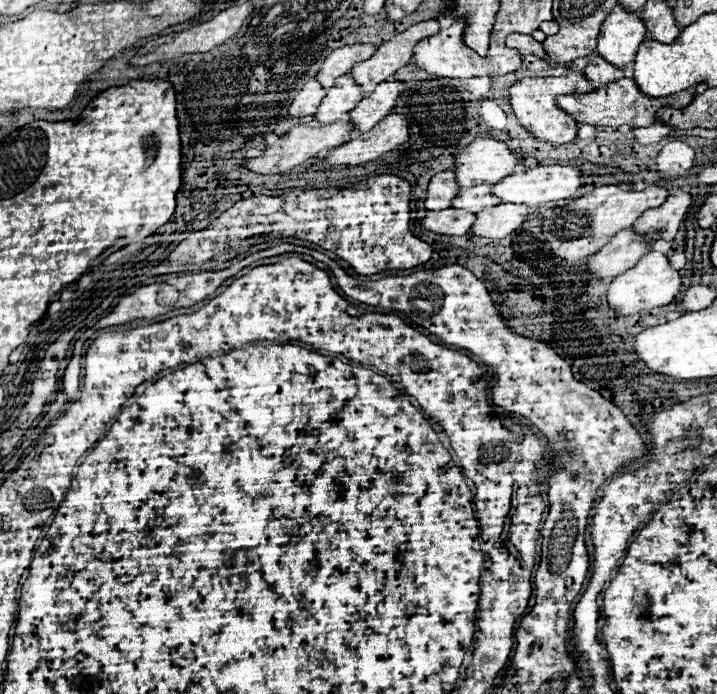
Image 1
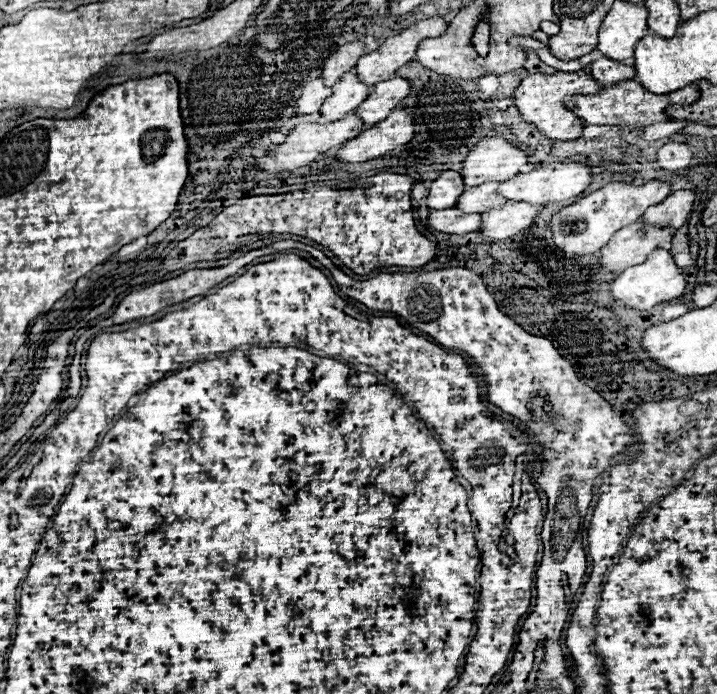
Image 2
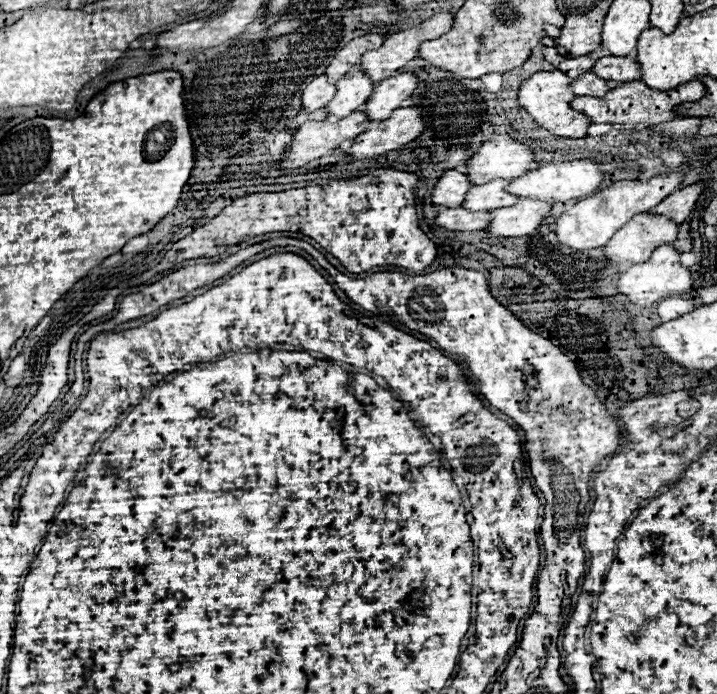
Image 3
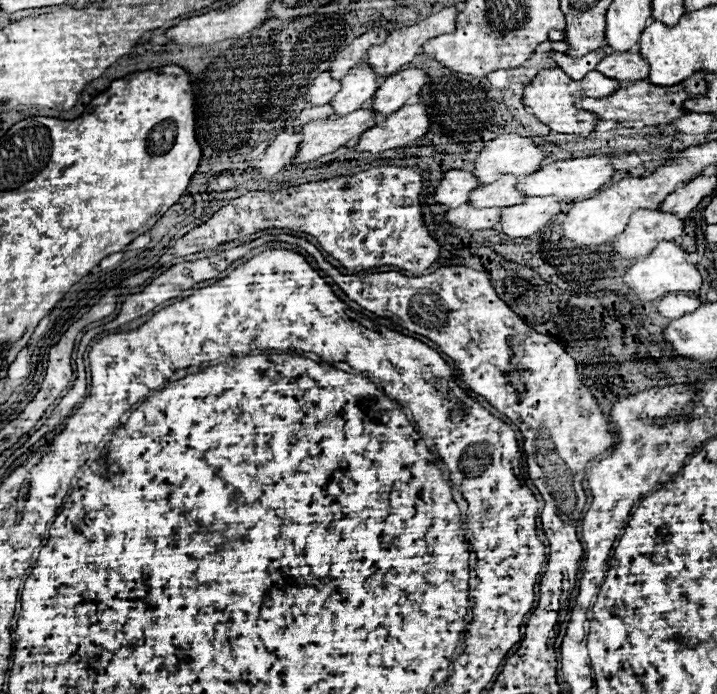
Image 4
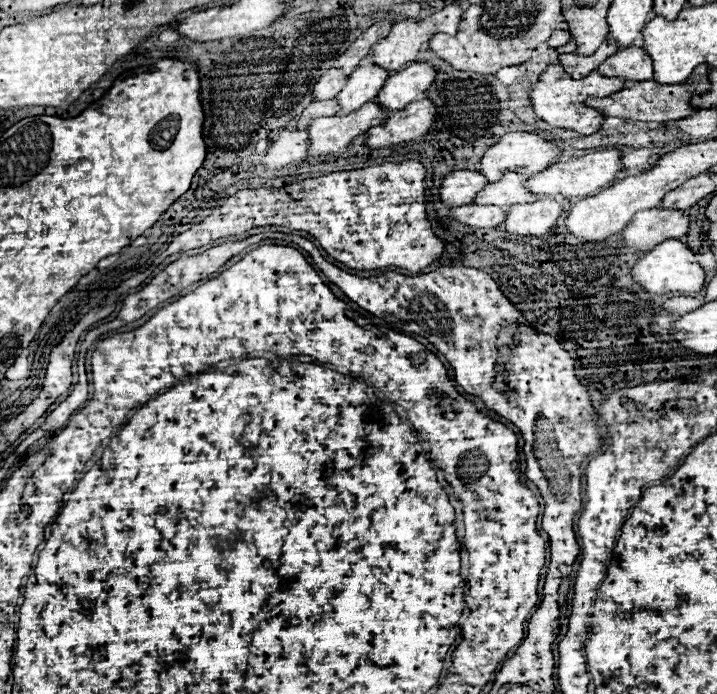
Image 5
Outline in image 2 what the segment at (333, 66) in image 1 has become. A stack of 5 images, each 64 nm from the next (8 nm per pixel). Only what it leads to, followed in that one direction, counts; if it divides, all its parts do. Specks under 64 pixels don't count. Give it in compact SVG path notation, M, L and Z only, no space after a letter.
M366 36L366 38L360 38L356 42L350 42L350 44L344 44L340 46L336 52L332 52L332 56L324 62L324 70L322 70L322 78L324 78L324 84L326 86L334 86L334 82L344 74L344 72L350 72L358 58L376 50L380 46L380 40L374 38L374 36Z

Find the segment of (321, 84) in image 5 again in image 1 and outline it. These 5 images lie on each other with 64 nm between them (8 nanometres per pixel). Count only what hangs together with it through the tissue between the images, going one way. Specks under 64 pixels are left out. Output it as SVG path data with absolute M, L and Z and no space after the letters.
M310 80L302 90L300 94L296 96L296 100L292 102L290 106L290 116L292 118L302 118L302 116L310 116L310 114L316 114L322 98L328 94L328 90L324 90L320 86L320 82L316 80Z

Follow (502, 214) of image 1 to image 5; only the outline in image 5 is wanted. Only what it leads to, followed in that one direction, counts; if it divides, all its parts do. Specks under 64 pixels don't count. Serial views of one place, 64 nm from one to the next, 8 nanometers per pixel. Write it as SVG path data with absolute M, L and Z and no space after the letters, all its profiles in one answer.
M548 196L526 206L512 206L508 208L504 230L518 236L544 236L554 228L562 212L564 206L556 200L548 200Z

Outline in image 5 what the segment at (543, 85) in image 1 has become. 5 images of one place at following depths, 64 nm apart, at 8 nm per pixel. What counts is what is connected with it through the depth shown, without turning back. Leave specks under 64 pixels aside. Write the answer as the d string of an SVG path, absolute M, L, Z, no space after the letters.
M556 64L556 66L548 66L540 74L540 80L530 90L530 96L532 96L534 112L542 120L546 120L548 124L552 124L556 128L574 130L574 132L578 132L582 136L588 136L588 134L594 134L594 132L600 130L600 126L602 126L606 116L600 110L592 110L592 108L584 106L584 100L588 96L608 96L608 94L614 94L618 90L624 90L626 84L628 84L626 78L604 78L604 76L596 74L596 70L592 74L588 74L586 78L572 80L570 74L566 74L564 68L560 64Z

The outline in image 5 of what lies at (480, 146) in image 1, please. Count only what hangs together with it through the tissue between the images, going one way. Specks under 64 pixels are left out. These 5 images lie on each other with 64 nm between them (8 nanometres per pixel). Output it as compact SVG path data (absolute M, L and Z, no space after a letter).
M510 132L504 134L494 146L490 146L480 162L480 172L490 180L500 180L506 172L538 174L562 158L562 150L554 140L546 140L536 132Z

